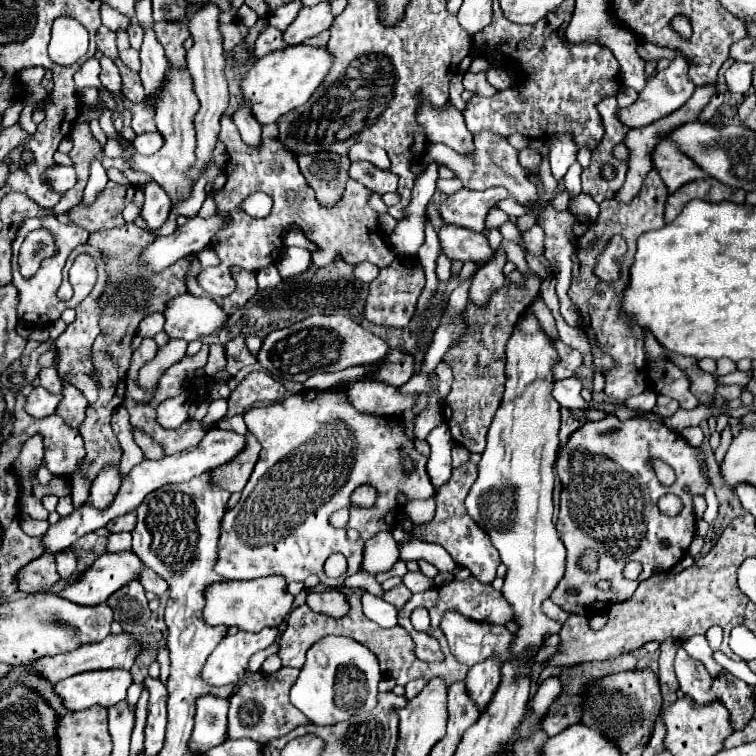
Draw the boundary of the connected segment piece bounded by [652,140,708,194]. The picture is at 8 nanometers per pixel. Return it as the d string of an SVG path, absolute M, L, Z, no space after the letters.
M662 140L654 154L652 154L652 162L654 168L660 172L668 192L676 192L680 186L692 182L692 180L700 180L700 178L708 178L698 166L696 162L692 162L678 146L676 142L670 140Z

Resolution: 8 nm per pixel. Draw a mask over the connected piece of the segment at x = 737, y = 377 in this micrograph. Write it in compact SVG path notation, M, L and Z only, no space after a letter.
M736 370L730 374L717 377L717 383L721 385L733 385L739 384L741 386L746 386L747 383L752 379L752 371L740 371Z

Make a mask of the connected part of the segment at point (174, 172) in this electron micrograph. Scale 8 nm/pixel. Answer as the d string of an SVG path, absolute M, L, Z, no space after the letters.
M170 70L166 74L166 84L162 88L162 92L158 94L156 100L148 100L150 106L154 106L156 110L156 126L160 130L160 134L164 136L164 146L152 154L152 156L143 156L138 153L134 154L130 160L124 158L111 159L106 156L100 158L100 162L104 164L104 168L130 168L136 172L144 172L150 174L172 198L172 202L184 200L190 196L190 188L192 182L186 178L186 172L190 170L190 166L194 164L194 148L196 148L196 138L194 138L194 114L198 112L198 100L196 94L192 90L192 78L188 74L188 70Z

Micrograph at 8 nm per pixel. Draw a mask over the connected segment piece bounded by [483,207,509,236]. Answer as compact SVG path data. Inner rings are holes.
M493 208L488 213L488 216L486 217L486 230L483 232L485 236L488 236L489 232L493 228L499 228L503 223L509 220L509 216L500 210L499 208Z

